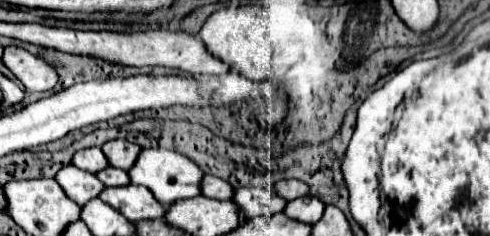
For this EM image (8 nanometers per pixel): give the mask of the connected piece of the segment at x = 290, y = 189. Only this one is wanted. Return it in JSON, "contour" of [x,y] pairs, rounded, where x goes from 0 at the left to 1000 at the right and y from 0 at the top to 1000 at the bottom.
{"contour":[[[573,763],[561,780],[565,814],[582,839],[582,847],[602,847],[610,831],[627,831],[631,822],[631,788],[614,763]]]}

